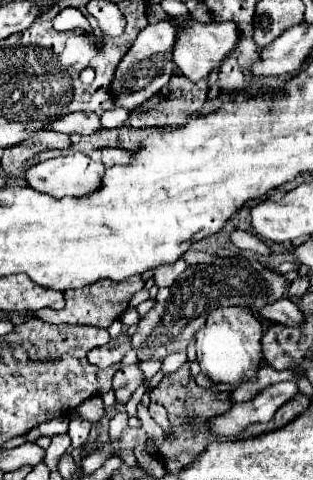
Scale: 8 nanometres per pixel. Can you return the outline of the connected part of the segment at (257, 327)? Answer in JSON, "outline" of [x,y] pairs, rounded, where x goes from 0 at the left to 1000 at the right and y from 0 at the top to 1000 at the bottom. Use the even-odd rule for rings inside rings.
{"outline":[[[687,642],[649,683],[629,688],[629,758],[687,800],[732,796],[770,800],[815,788],[834,754],[834,700],[840,679],[827,663],[789,642]]]}

